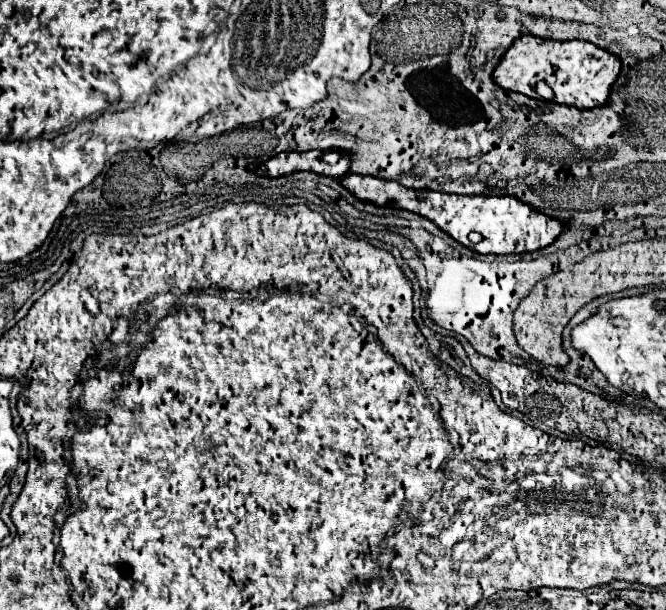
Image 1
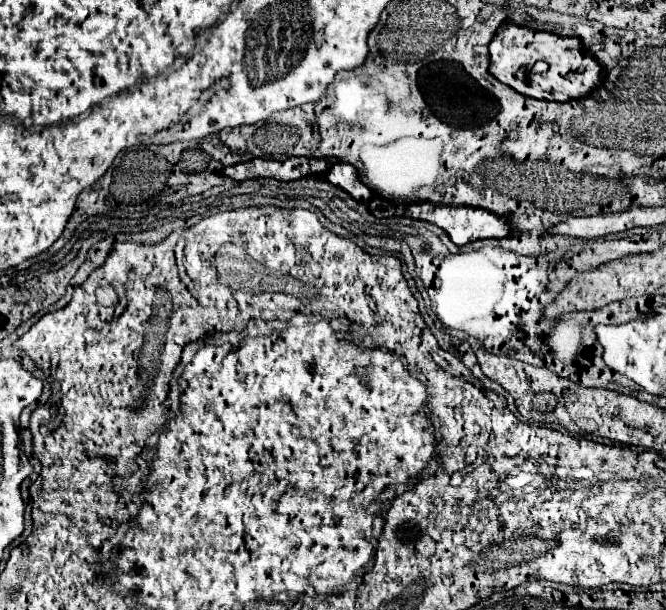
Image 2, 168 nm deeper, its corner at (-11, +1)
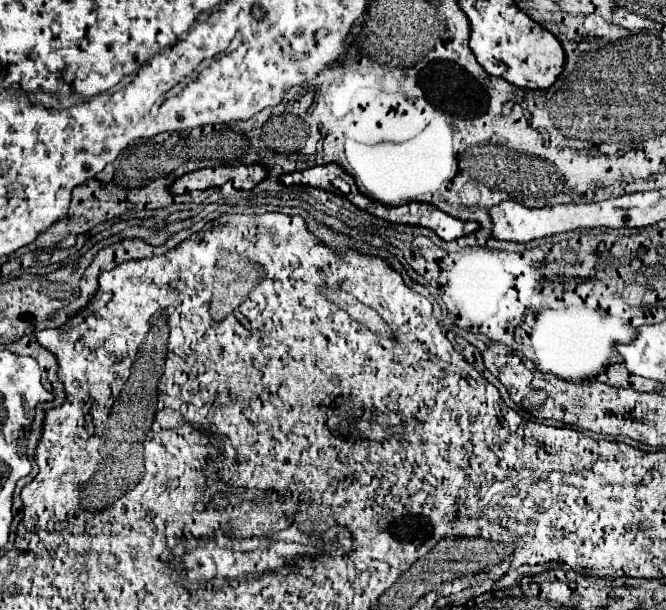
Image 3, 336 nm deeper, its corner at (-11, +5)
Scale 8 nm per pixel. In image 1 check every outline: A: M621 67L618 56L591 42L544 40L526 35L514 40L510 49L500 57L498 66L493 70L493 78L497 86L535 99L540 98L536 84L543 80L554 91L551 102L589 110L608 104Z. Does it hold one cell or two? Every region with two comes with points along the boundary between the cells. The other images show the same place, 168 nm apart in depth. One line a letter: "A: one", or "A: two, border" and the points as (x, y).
A: one

